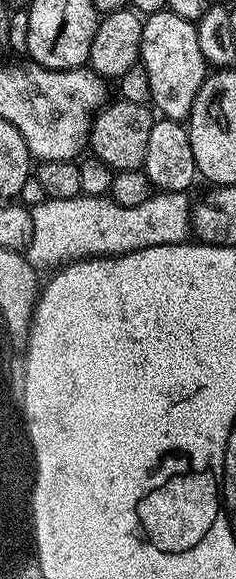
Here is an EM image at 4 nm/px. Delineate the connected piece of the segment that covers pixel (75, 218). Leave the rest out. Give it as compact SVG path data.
M156 191L147 201L139 206L121 206L106 195L77 195L68 200L52 200L46 198L39 205L33 205L31 218L33 220L33 238L31 245L25 249L25 255L31 265L37 270L43 270L50 264L61 266L78 258L94 258L97 256L120 256L126 252L145 250L149 246L169 246L182 244L192 235L191 213L193 200L184 192Z

